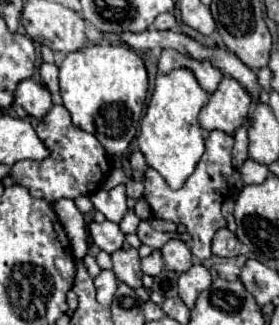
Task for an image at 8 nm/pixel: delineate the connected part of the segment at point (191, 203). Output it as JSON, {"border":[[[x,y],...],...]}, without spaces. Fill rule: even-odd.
{"border":[[[210,131],[208,139],[206,139],[206,151],[202,155],[200,163],[196,165],[196,171],[190,175],[186,185],[178,191],[170,189],[158,171],[154,171],[154,169],[146,171],[144,199],[148,201],[154,217],[172,221],[176,225],[184,225],[188,235],[192,237],[190,251],[200,261],[208,259],[212,255],[212,237],[220,227],[226,225],[226,221],[220,213],[220,207],[224,203],[224,193],[228,193],[228,189],[230,189],[228,177],[234,173],[232,145],[234,145],[234,137],[230,137],[222,131]]]}

